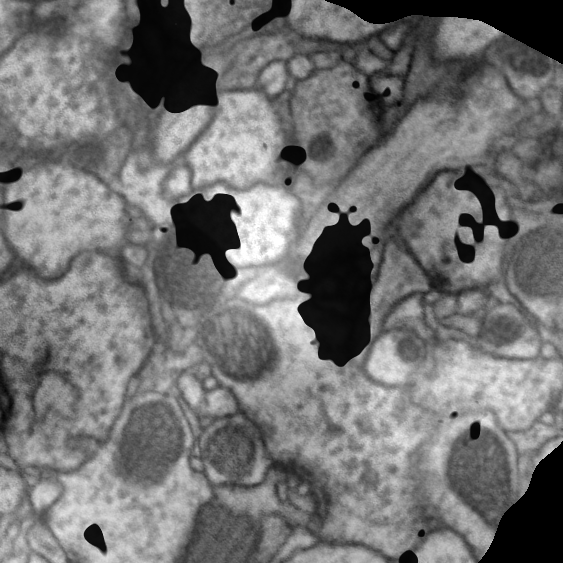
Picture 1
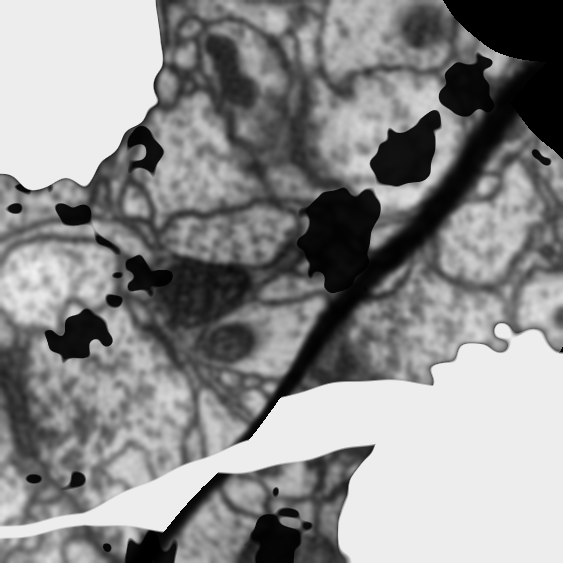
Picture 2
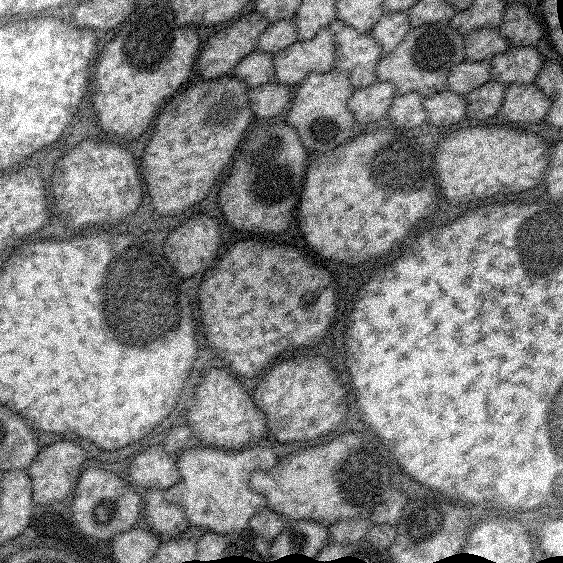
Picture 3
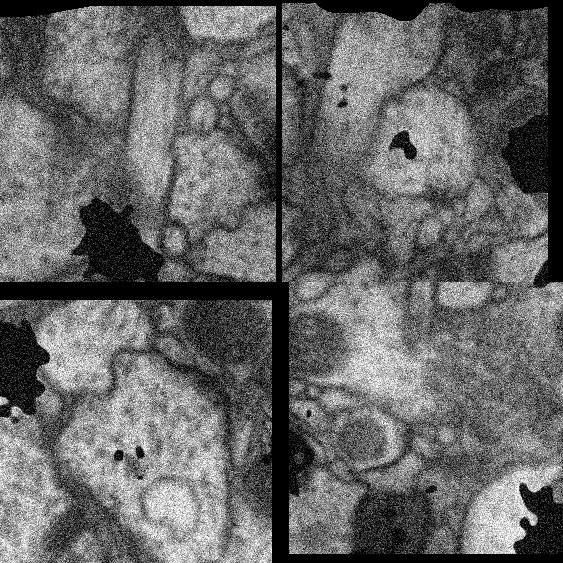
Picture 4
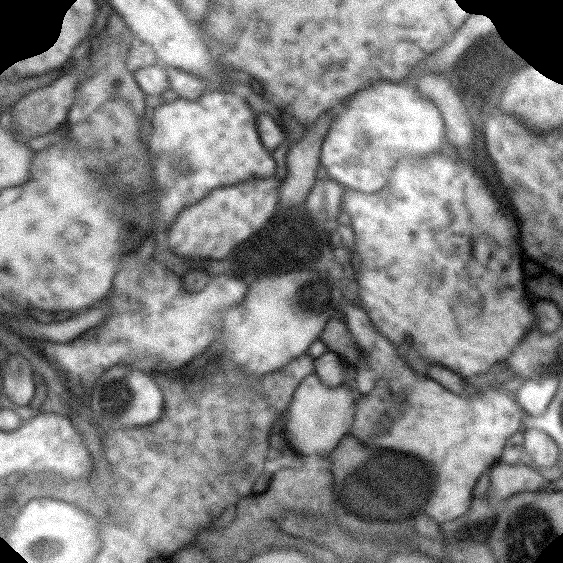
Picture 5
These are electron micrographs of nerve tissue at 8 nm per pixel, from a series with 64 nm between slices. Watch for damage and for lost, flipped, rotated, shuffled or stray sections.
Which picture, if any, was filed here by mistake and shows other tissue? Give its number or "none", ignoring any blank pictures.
3

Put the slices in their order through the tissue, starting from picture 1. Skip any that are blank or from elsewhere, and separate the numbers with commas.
1, 4, 2, 5

